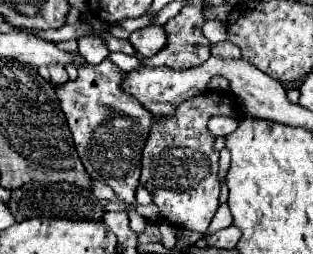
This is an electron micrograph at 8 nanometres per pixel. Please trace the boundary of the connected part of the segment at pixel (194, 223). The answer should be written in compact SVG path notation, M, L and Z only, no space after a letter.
M206 91L202 95L196 95L184 103L178 105L174 117L154 117L152 129L148 135L148 141L142 151L142 175L140 185L146 187L146 191L152 195L154 205L160 211L160 217L164 217L166 223L184 227L188 231L204 233L218 209L218 195L220 195L220 183L218 183L218 151L212 149L214 135L206 129L206 121L212 115L240 115L236 109L236 97L230 91Z

